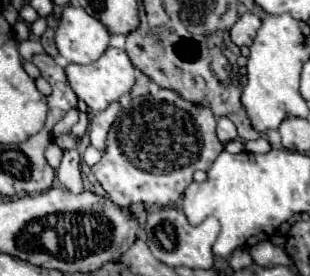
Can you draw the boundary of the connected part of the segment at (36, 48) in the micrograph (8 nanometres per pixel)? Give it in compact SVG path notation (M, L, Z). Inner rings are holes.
M24 40L24 42L20 42L18 44L18 50L20 50L20 56L24 60L30 60L36 54L46 54L44 48L40 46L40 42L36 42L36 40Z

